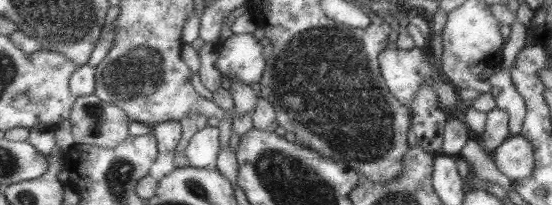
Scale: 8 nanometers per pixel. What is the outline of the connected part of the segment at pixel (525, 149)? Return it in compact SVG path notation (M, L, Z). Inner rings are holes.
M520 134L510 135L494 151L494 162L508 178L525 179L532 174L535 165L532 143Z

